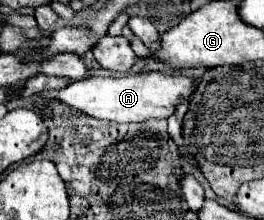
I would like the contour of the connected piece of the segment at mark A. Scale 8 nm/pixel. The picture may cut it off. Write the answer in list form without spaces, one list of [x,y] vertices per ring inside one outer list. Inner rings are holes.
[[[147,72],[147,74],[129,74],[119,78],[89,76],[69,84],[63,90],[57,90],[57,94],[63,104],[93,118],[103,118],[111,122],[145,122],[151,118],[169,118],[175,112],[179,102],[191,98],[191,94],[195,92],[195,86],[197,86],[197,80],[191,76]]]

